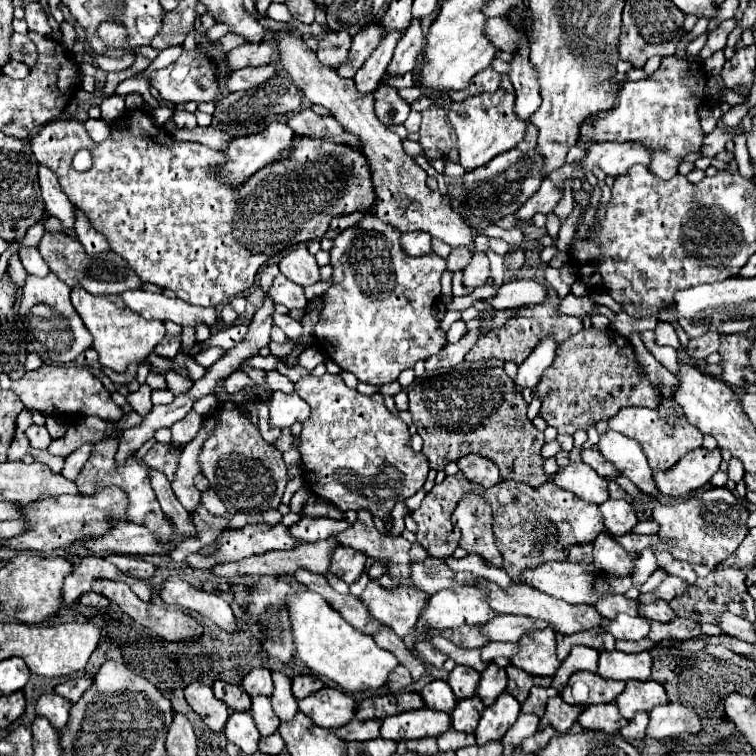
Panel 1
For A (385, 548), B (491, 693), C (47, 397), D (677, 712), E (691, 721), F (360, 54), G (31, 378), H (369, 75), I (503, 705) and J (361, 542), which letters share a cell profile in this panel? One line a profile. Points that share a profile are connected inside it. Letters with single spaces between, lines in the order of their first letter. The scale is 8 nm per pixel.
A J
B
C G
D E
F
H
I

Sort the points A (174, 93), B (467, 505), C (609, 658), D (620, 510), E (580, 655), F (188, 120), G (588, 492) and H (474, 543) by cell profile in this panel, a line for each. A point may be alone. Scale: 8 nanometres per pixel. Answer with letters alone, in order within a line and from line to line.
A
B H
C
D
E
F
G

